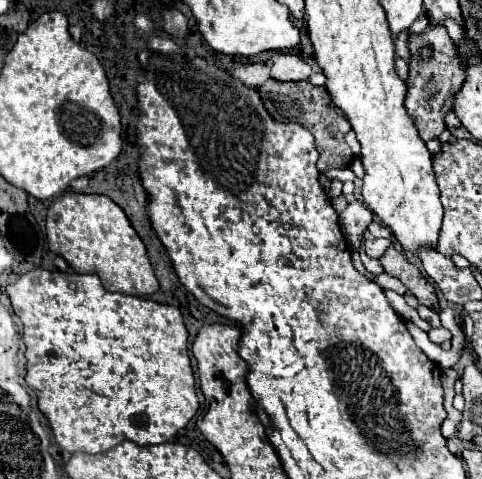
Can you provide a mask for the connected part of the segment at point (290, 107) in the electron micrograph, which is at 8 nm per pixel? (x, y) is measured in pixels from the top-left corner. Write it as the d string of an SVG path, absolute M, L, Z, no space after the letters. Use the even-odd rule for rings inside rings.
M267 80L263 86L257 88L257 92L261 94L261 100L263 100L267 112L277 122L301 124L303 128L307 128L315 136L317 150L319 150L319 160L317 160L319 172L323 172L327 168L347 168L351 164L353 152L351 152L351 148L343 140L343 136L351 130L351 124L345 120L345 116L341 116L331 106L331 100L329 100L329 94L327 94L325 88L313 86L311 82L277 84L275 80Z

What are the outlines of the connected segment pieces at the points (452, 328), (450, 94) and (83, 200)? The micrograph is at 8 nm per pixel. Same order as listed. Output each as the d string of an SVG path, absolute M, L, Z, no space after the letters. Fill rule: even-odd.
M443 308L443 310L439 310L439 318L441 318L443 328L447 328L447 330L453 334L453 340L451 340L451 346L453 346L453 344L455 344L457 326L461 328L461 324L457 324L457 320L455 320L455 310L453 310L453 308Z
M427 26L421 34L409 36L409 78L407 78L407 94L405 94L405 108L409 116L413 118L419 136L427 142L431 138L437 138L445 130L445 116L453 110L455 92L465 82L465 68L461 66L461 60L457 58L457 46L449 38L445 26ZM421 48L433 48L431 56L427 60L421 58Z
M67 192L55 198L45 218L49 250L63 256L77 274L97 274L111 292L147 296L159 290L147 250L125 212L107 196Z

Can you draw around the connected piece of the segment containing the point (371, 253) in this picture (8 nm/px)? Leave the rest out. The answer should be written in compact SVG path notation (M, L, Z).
M369 238L365 240L365 254L369 258L381 258L389 246L391 246L391 240L387 238Z

